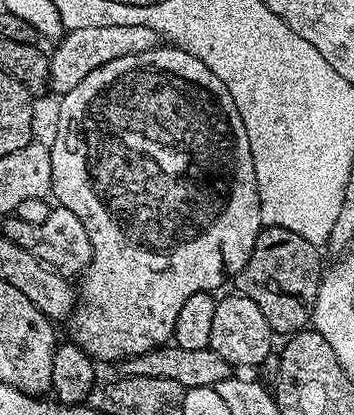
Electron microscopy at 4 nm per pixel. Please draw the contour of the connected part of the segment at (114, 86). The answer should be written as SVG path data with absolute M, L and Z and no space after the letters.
M158 47L143 51L143 55L123 55L123 59L115 59L91 71L91 75L87 75L87 79L83 79L79 87L64 94L60 101L61 106L57 109L57 134L49 145L52 192L58 193L56 204L60 208L79 215L79 223L87 227L87 235L93 248L93 261L79 277L80 304L71 314L71 341L88 357L93 358L94 362L120 363L130 357L138 357L147 351L158 349L161 345L170 344L175 315L179 315L183 303L187 303L187 299L191 299L191 295L196 293L217 291L228 277L229 280L236 278L237 272L247 263L255 247L255 239L263 228L255 163L251 159L251 143L247 143L247 127L243 127L243 119L239 119L239 107L235 107L231 91L223 87L223 79L219 79L219 75L211 75L208 67L199 63L195 55L176 47Z

